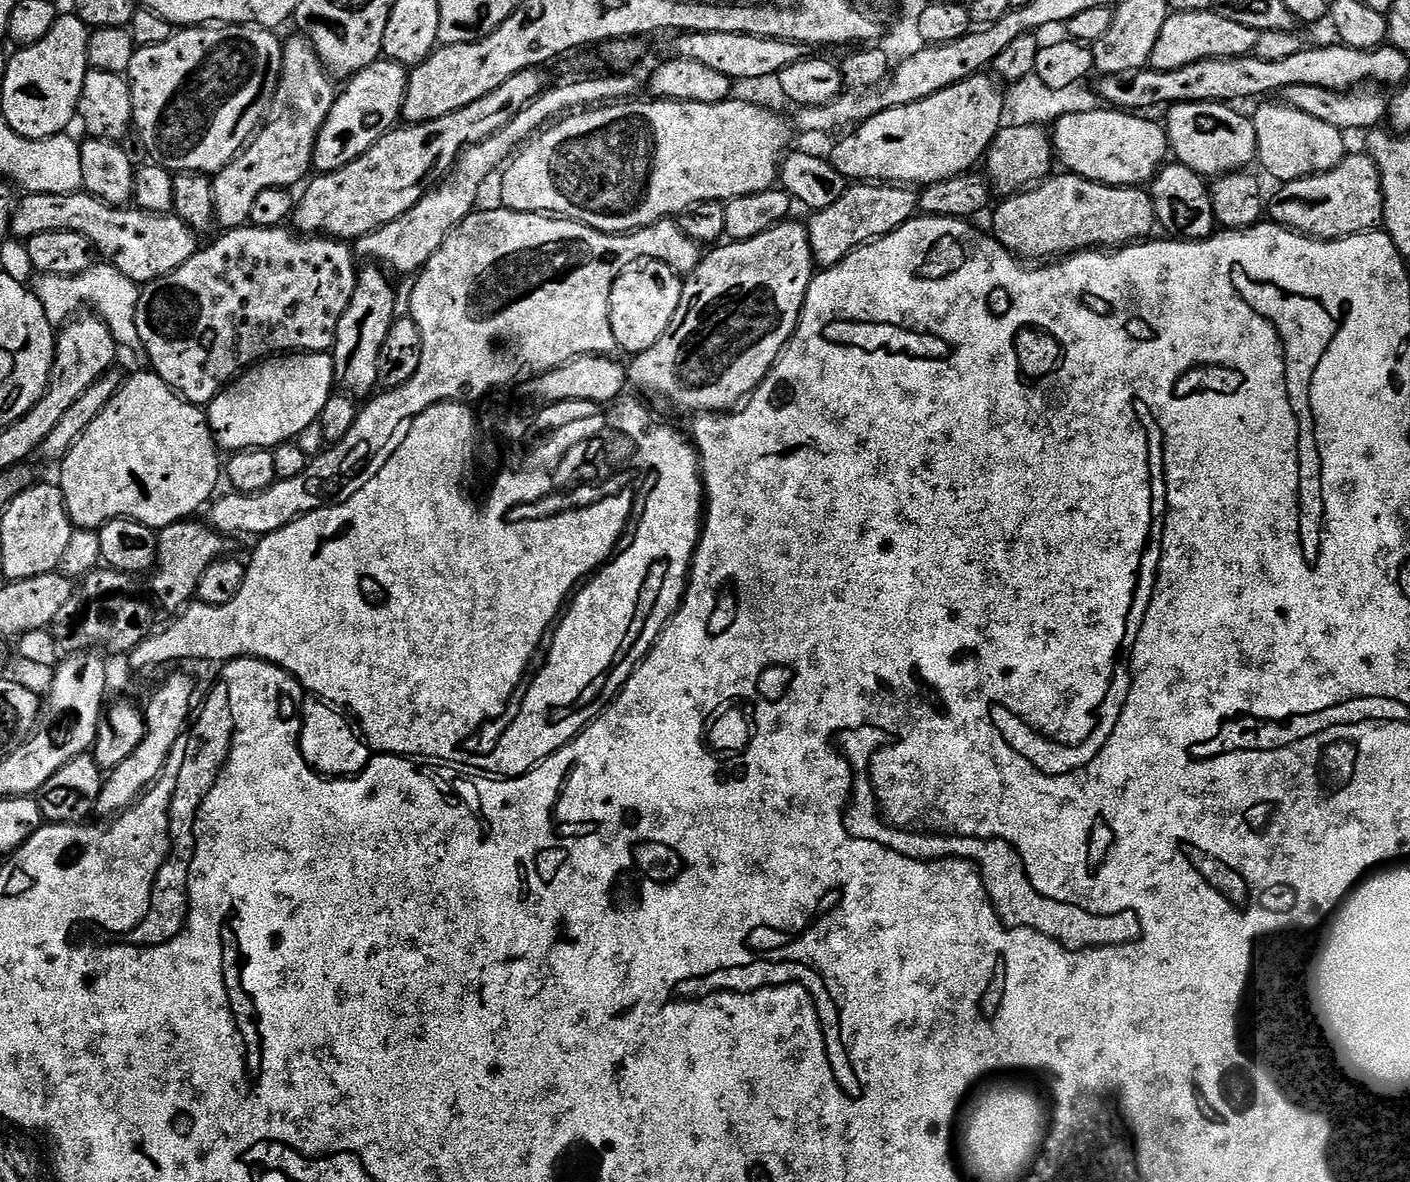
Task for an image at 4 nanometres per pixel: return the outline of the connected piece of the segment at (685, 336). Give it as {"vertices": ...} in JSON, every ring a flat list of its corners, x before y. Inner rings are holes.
{"vertices":[[785,222,779,224,777,228,766,230,766,234,758,234,758,238,749,240,738,240,725,243,723,246,716,246,712,252,701,259,700,265,687,277,684,285,684,299,682,315,678,323,671,329,667,336,661,338,652,349,637,355,630,364,630,372,644,388,649,388,652,392,657,392,664,400,669,400,672,404,677,404,680,408,685,408,691,414,724,414,735,409,741,402,747,401,748,397,760,387,761,382,768,376,768,371,776,365,776,360,788,347,788,341,796,332,796,327,800,325,800,315,804,309,804,299,808,293,808,287,814,275,814,265,812,262,812,251,808,241,808,230,803,223,792,224]]}

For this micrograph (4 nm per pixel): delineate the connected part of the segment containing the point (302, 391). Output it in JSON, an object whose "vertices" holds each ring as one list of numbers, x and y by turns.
{"vertices":[[293,352,277,354,249,368,207,405,208,423,218,437,219,447,229,453,245,452,248,448,275,450,300,438,296,436,302,435,312,423,316,424,321,419,328,400,334,395,332,387,338,384,338,364,336,368,332,358,327,352]]}

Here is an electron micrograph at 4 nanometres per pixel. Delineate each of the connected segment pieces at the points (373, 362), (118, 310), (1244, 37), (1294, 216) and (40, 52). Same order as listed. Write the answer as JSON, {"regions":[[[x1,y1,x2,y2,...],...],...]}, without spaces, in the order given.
{"regions":[[[372,266,359,273,354,298,340,323,344,348,352,352,348,356,348,365,342,368,342,384,357,397,368,398,377,391,376,383,382,380,382,365,386,360,388,335,392,325,398,319,396,313,396,288,388,281,389,273,383,267]],[[93,263,91,268,87,268,77,276,41,275,40,281,34,284,34,291,43,302,44,309,53,322,60,322,64,319,67,321,75,317,77,313,84,310,79,310,79,308,84,308,89,304,92,307,89,309,95,310,104,317,105,323,111,328,113,336,121,345,136,344,140,340,140,320,142,324,141,285,135,284,126,274,120,272,115,264,103,263]],[[1216,10,1172,12,1166,18,1166,26,1162,26,1162,34,1158,34,1158,42,1154,42,1150,64,1158,70,1178,70,1182,66,1190,66,1190,62,1246,56,1255,53,1259,37,1260,33,1254,29,1222,17]],[[1345,155,1344,161,1334,170,1323,172,1317,176,1307,176,1301,180,1289,180,1276,192,1276,197,1269,199,1266,212,1271,223,1281,224,1292,232,1300,232,1304,236,1312,236,1316,240,1340,240,1343,236,1356,236,1360,232,1379,229,1384,223,1384,191,1378,166,1371,156]],[[69,14,61,15,55,26,38,42,21,47,20,52,11,57,8,61,6,78,2,82,4,88,4,112,3,119,20,136,27,140,45,140,51,136,61,135,64,128,72,119,77,119,78,109,81,107,84,98,84,83,90,71,88,63,88,39,90,29,79,16]]]}

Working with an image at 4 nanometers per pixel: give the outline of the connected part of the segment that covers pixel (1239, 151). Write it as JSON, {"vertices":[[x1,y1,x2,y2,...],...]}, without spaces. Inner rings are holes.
{"vertices":[[1228,102,1171,105,1166,119,1171,155,1205,178,1251,169,1258,160,1256,126,1251,115,1243,116,1236,108]]}

